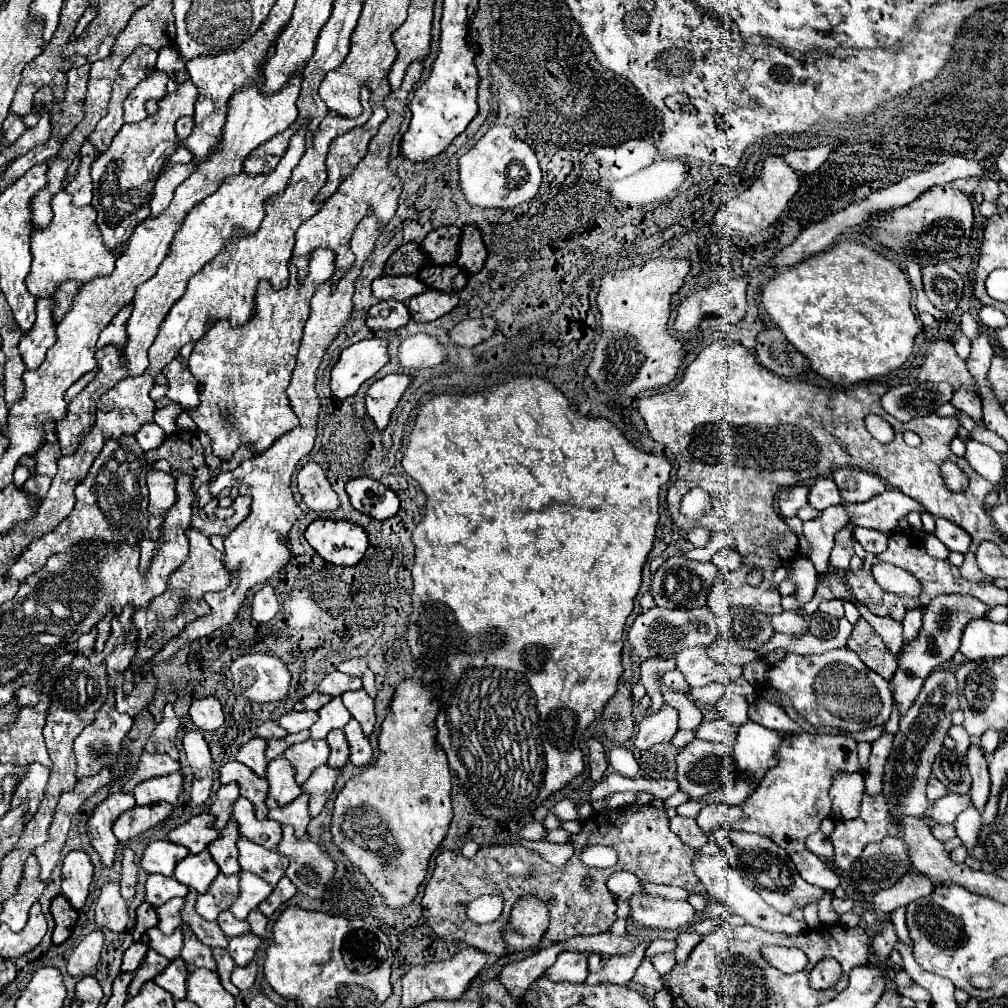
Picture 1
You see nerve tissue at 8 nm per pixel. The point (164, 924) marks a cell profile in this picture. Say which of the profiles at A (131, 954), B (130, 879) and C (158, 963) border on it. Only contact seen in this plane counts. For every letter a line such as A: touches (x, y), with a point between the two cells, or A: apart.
A: apart
B: apart
C: apart

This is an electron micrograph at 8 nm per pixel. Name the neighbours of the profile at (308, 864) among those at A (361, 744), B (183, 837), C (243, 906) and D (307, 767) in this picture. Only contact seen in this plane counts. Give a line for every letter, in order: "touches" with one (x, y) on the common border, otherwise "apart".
A: apart
B: apart
C: apart
D: apart

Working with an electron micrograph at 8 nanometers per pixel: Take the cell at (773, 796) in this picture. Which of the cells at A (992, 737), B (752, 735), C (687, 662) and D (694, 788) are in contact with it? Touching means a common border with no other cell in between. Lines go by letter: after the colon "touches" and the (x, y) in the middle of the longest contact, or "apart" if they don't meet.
A: apart
B: touches (767, 770)
C: apart
D: apart

